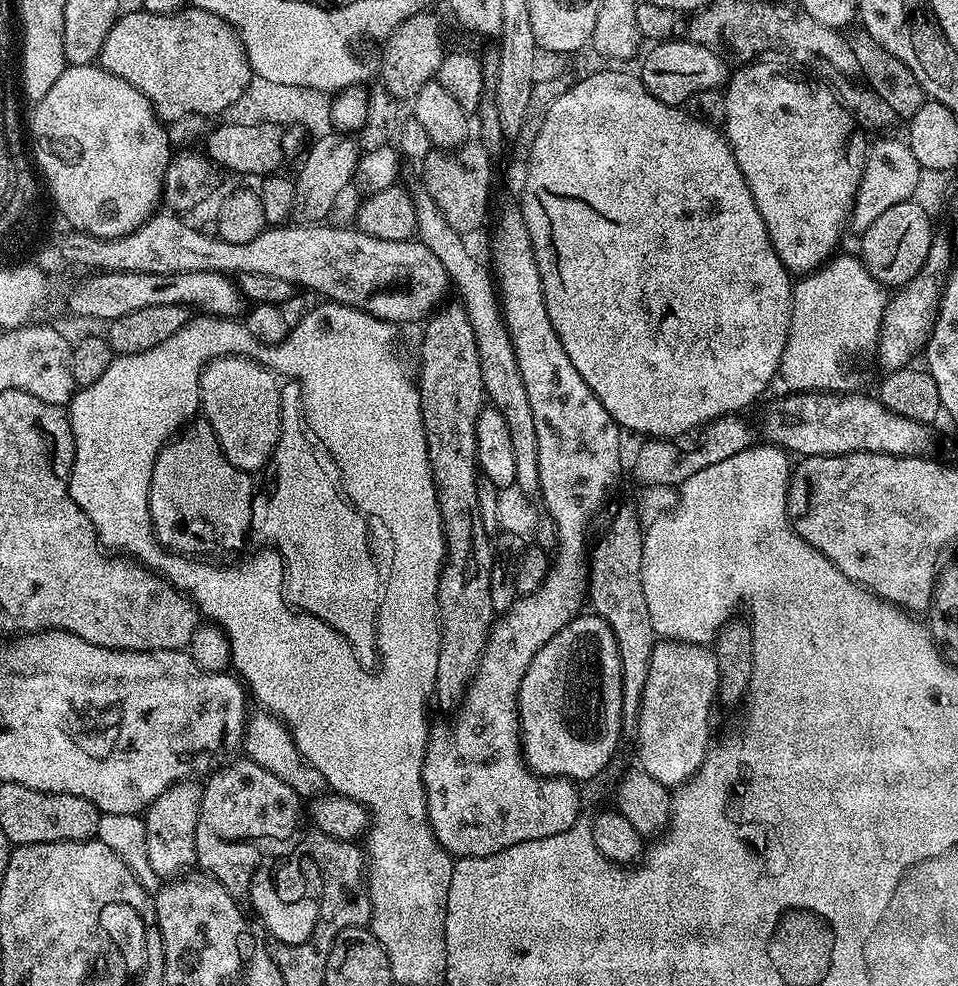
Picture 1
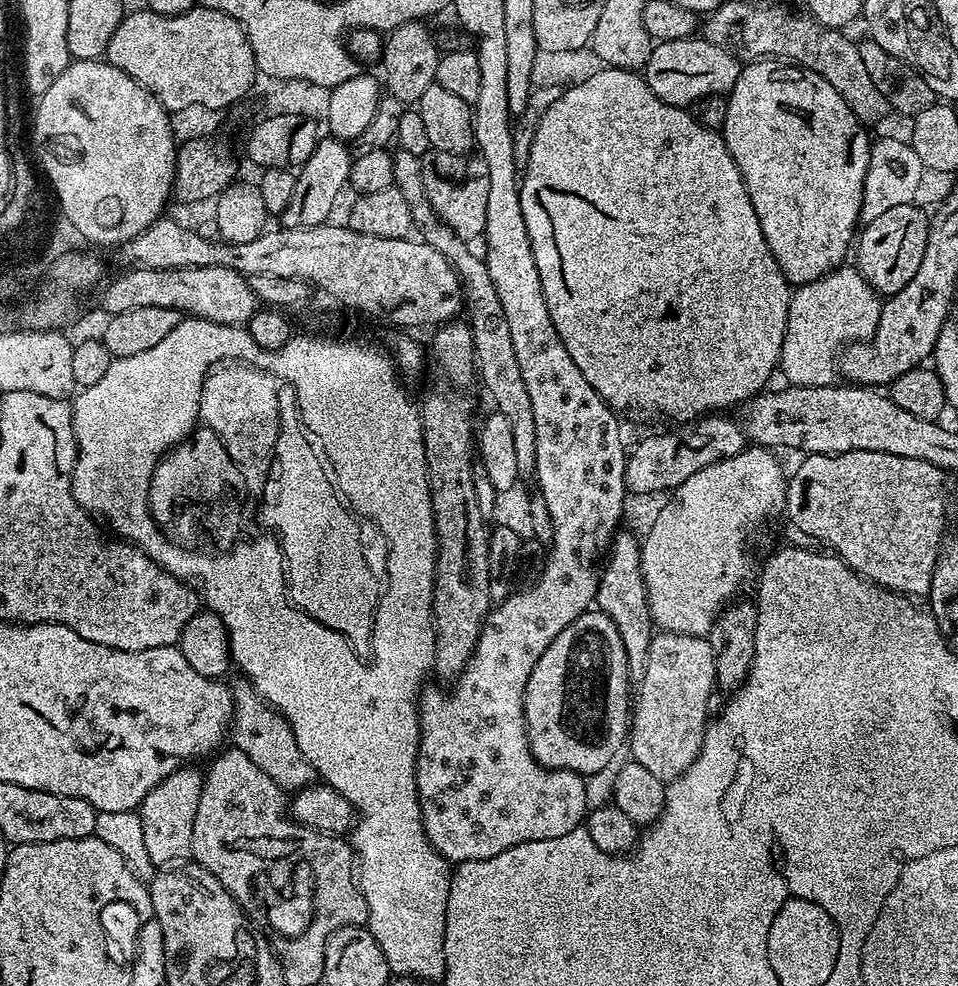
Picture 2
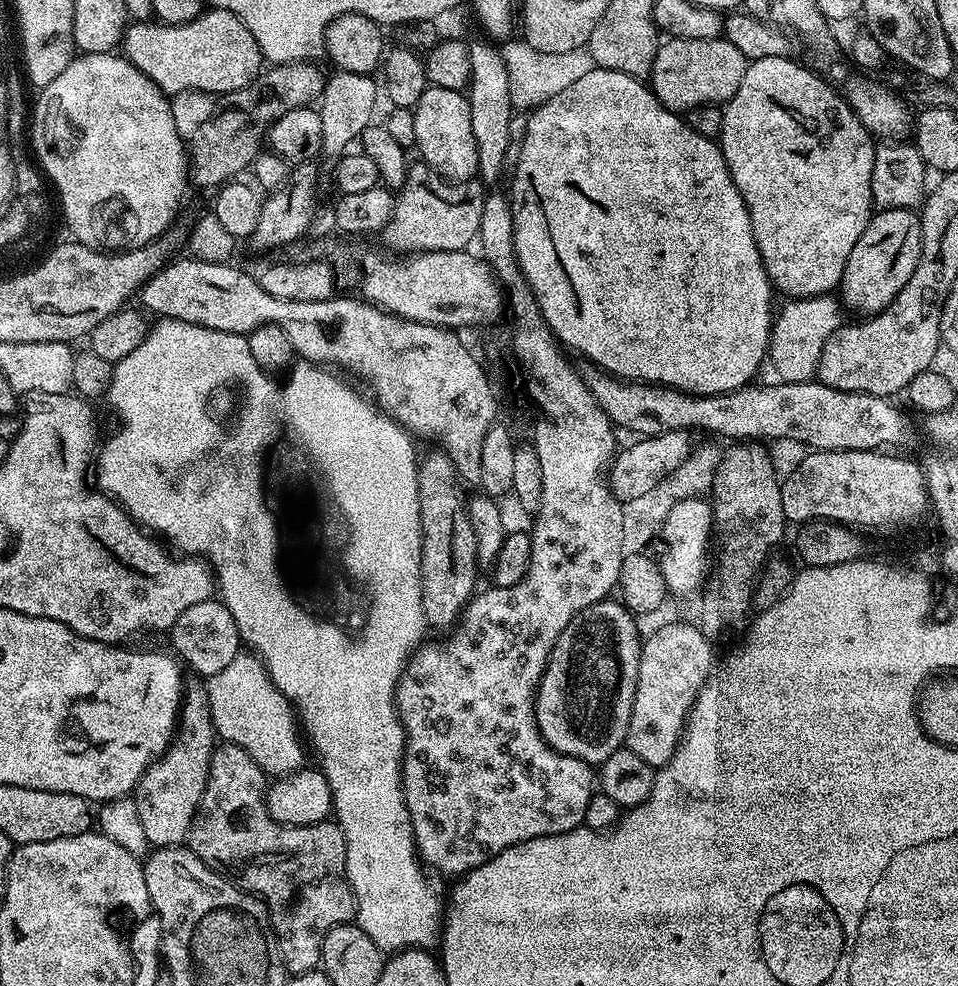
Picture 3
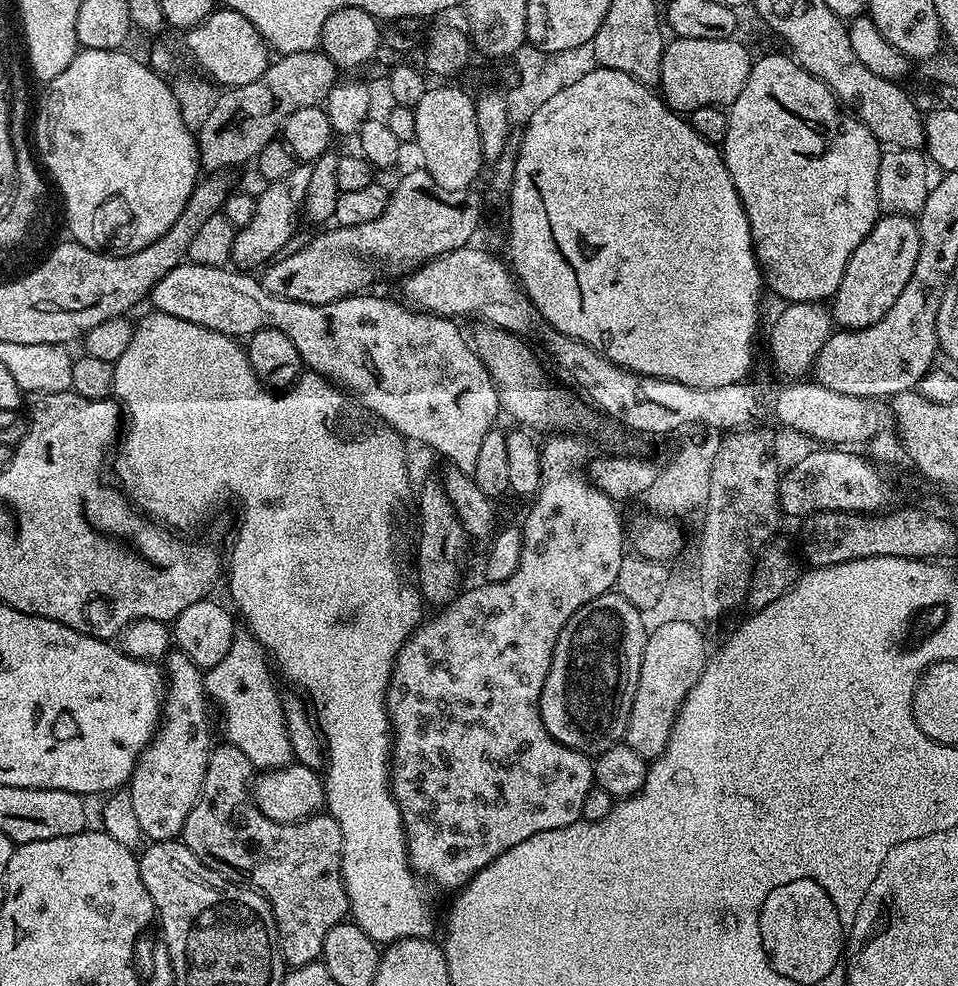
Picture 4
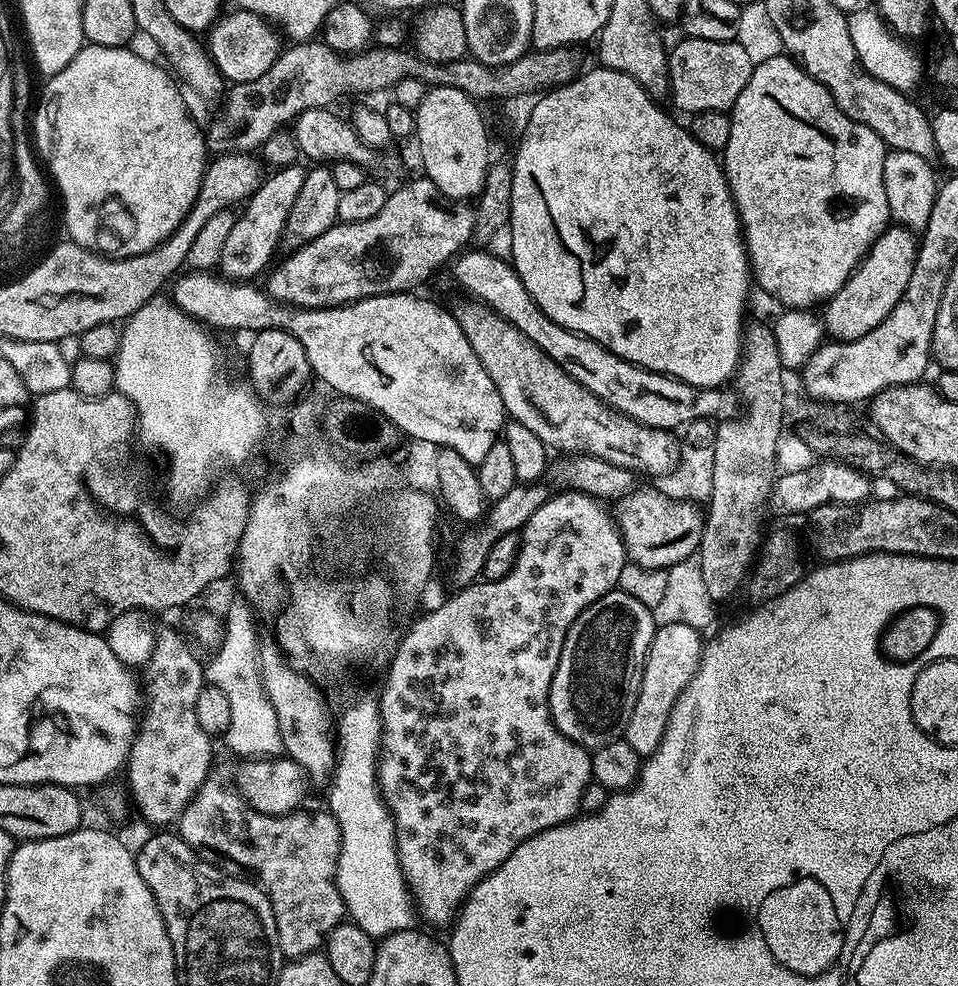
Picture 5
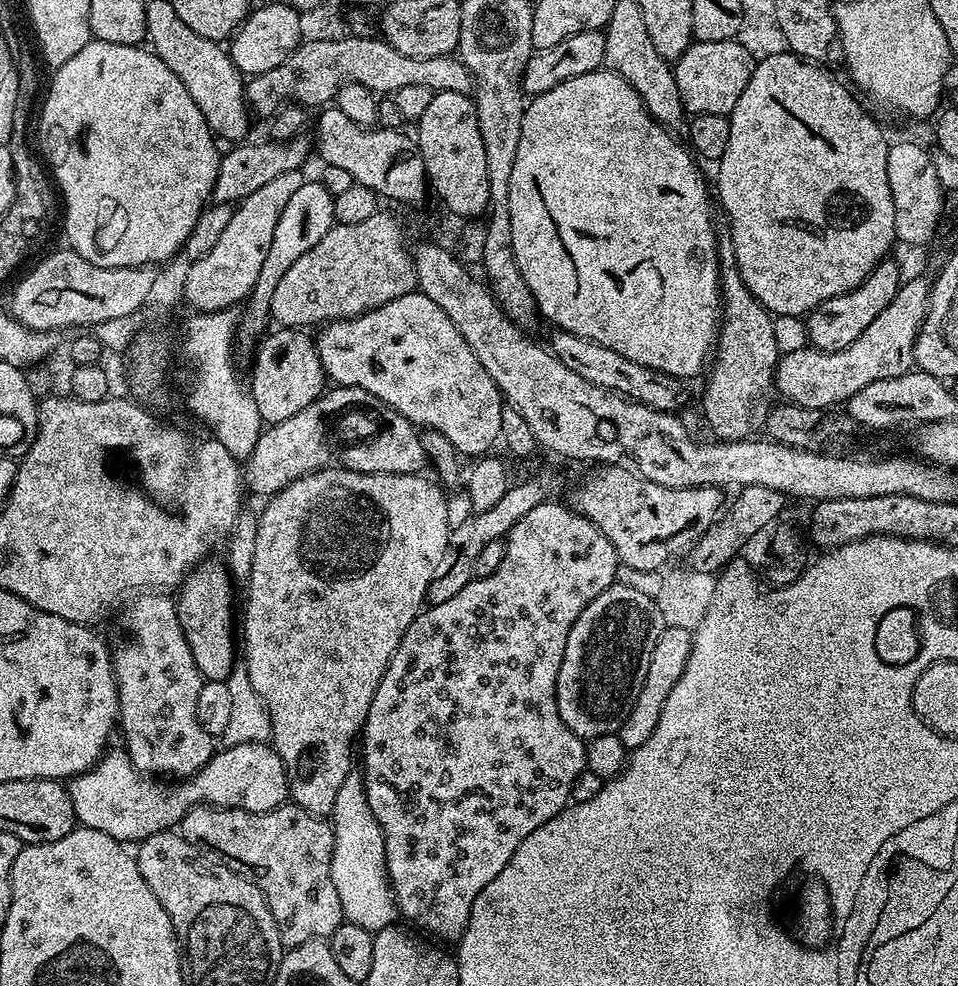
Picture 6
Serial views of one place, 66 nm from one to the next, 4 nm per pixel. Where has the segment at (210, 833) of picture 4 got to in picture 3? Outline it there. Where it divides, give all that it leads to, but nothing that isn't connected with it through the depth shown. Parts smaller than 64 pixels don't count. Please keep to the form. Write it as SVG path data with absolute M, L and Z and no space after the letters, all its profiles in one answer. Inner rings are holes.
M217 743L212 750L206 790L192 820L192 829L188 832L187 847L207 868L231 878L245 892L257 898L264 892L260 899L265 904L272 900L271 906L267 908L268 914L294 914L288 912L288 908L284 908L284 880L296 880L296 892L300 892L300 906L312 906L306 898L340 898L340 924L349 923L356 914L356 895L352 893L348 884L344 832L339 823L325 822L301 828L279 824L268 813L264 780L266 781L266 774L242 746Z

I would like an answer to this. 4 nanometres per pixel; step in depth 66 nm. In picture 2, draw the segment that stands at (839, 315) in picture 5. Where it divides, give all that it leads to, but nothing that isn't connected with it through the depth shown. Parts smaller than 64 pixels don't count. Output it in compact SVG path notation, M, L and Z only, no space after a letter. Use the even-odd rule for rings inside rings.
M913 202L893 206L892 209L885 210L879 218L867 221L859 229L858 239L854 244L854 256L856 252L854 264L864 276L865 282L881 297L887 298L898 294L898 290L902 290L902 286L906 286L906 282L910 282L910 278L914 278L914 274L918 274L918 266L922 266L922 254L926 254L930 216L927 211L924 213L918 205L919 203Z

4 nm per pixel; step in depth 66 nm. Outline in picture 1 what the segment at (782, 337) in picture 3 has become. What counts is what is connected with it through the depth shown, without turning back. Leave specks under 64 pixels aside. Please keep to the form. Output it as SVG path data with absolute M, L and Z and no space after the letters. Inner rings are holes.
M836 254L827 264L801 275L792 289L792 317L790 334L782 352L779 379L784 379L787 391L792 394L817 392L827 394L852 394L860 384L860 359L867 352L875 353L880 342L880 327L890 299L889 289L880 284L864 265L859 255Z

